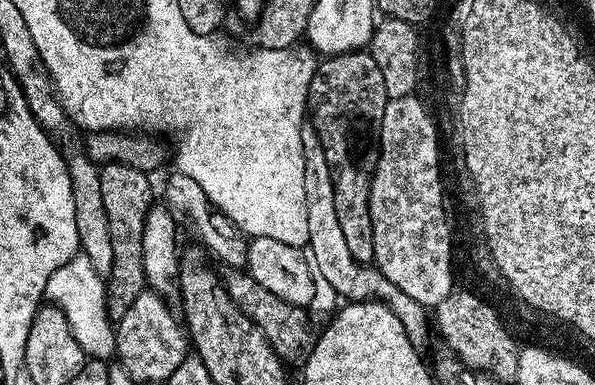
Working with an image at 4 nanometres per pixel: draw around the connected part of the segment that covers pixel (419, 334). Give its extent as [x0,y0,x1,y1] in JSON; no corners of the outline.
[302,127,430,347]

